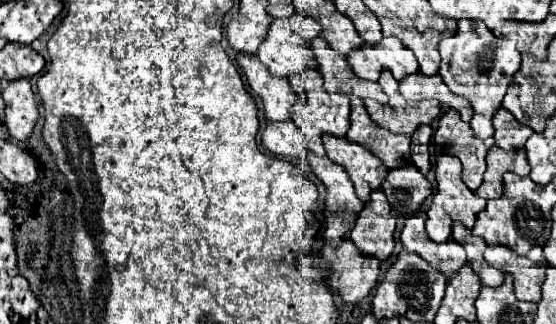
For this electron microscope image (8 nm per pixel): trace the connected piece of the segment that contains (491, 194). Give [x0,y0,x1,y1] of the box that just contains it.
[476,109,534,199]

